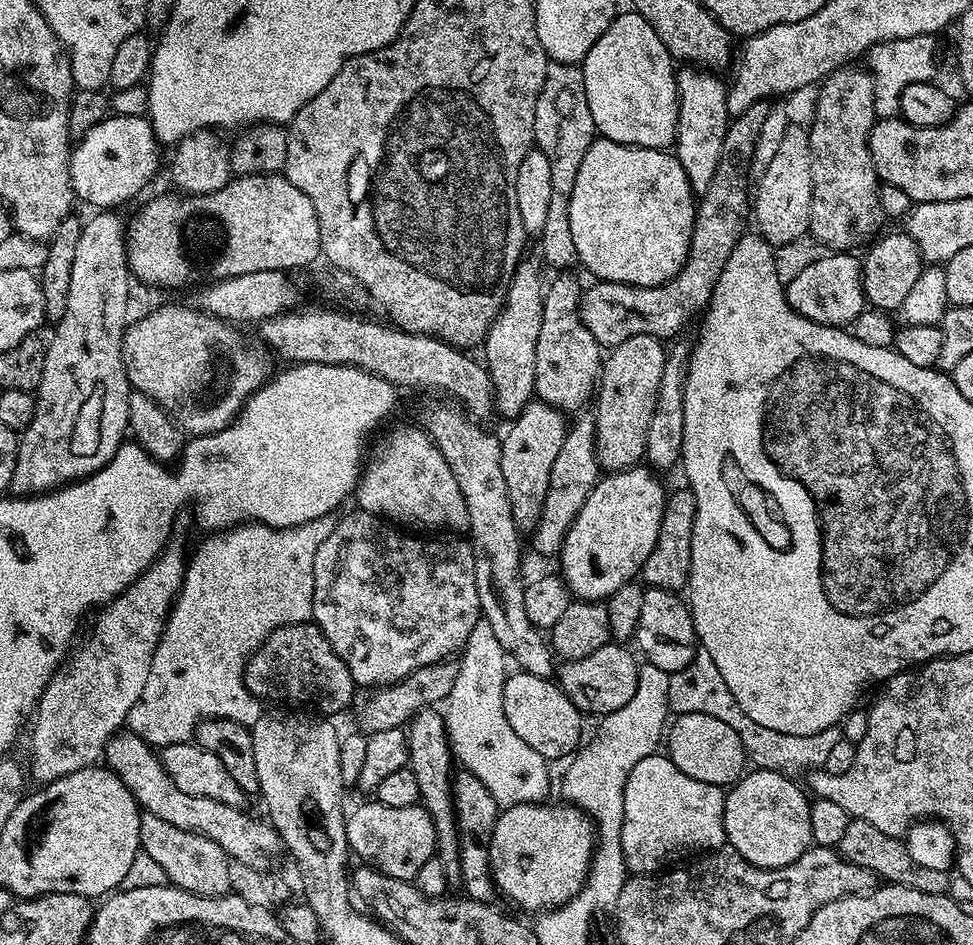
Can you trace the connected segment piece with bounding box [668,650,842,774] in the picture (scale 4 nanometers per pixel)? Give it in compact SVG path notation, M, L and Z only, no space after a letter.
M703 650L697 654L682 670L671 673L668 681L668 707L676 714L708 714L729 725L742 740L747 759L756 768L765 768L771 772L807 774L813 770L823 769L829 751L842 739L839 727L827 728L818 734L782 734L778 730L766 730L766 726L758 726L754 718L750 718L738 706L734 694L722 682L722 674L718 674L718 666L714 666L714 658Z

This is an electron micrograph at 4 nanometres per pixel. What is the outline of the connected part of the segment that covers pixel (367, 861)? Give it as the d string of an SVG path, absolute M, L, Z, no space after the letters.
M374 798L369 799L369 804L360 804L356 809L347 813L344 821L346 826L346 838L351 855L356 856L365 865L371 866L376 871L386 874L390 878L415 881L418 870L426 861L437 855L436 831L432 815L420 804L414 806L382 806Z

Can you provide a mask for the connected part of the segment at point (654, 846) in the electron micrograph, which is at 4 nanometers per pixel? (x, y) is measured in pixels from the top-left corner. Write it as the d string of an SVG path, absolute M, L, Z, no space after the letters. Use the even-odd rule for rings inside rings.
M667 755L642 758L630 770L624 791L622 850L629 873L656 874L693 854L723 849L725 795L723 787L707 785L682 773Z

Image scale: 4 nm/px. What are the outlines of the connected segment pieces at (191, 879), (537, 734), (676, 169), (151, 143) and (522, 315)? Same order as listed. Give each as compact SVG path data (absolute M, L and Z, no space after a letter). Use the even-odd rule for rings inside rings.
M144 812L140 817L140 847L162 868L164 879L171 887L199 896L229 895L233 865L222 846L218 846L218 842L197 832L187 832L178 826L170 826L170 822L163 818Z
M515 671L503 686L506 719L515 733L549 762L573 755L581 745L583 713L549 677Z
M597 138L590 150L586 150L582 166L578 166L578 178L574 178L574 190L570 194L570 234L574 234L576 259L600 282L609 280L643 288L665 284L679 274L680 267L688 261L697 203L686 170L682 170L671 151L634 148L630 144Z
M109 114L79 137L71 149L70 178L75 199L93 204L96 210L119 209L119 204L134 199L155 178L160 168L160 151L151 120Z
M521 259L514 270L510 286L504 293L504 305L496 315L482 345L482 363L487 368L493 386L495 411L505 416L505 421L515 420L524 407L532 403L536 390L534 358L538 350L538 333L542 331L542 306L546 280L540 277L542 264L539 259Z

